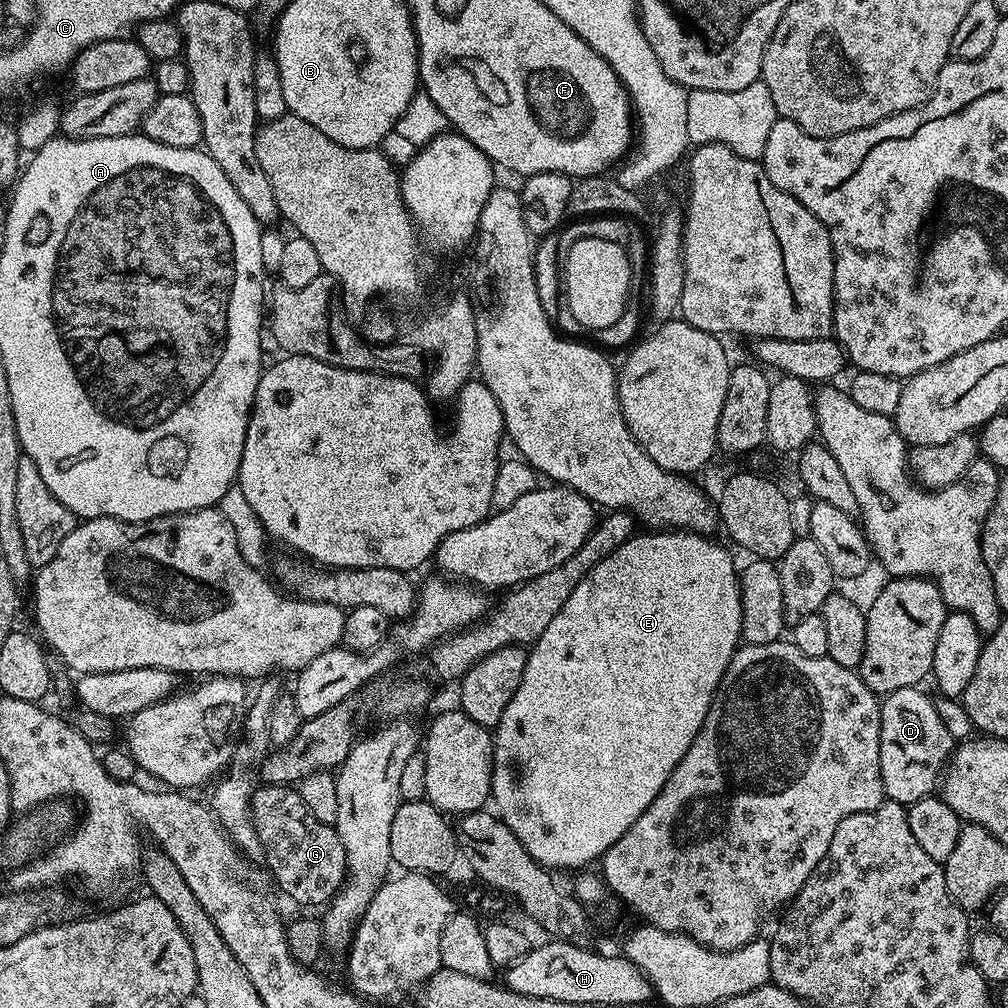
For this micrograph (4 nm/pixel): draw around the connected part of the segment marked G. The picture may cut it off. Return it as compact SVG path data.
M264 784L252 793L252 821L254 830L258 830L258 838L264 851L263 863L268 864L276 884L296 904L320 904L324 906L339 892L348 874L348 855L338 838L335 827L331 823L323 824L308 809L308 804L295 787L282 784Z

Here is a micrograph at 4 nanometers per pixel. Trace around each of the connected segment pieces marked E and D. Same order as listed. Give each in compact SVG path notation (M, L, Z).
M644 530L641 536L640 533L633 535L631 540L626 541L622 546L618 546L618 550L614 550L614 554L602 558L602 562L598 562L598 566L594 566L594 570L590 570L590 574L586 574L586 578L582 578L582 582L578 582L578 586L574 586L574 594L570 594L570 598L566 598L566 606L562 606L562 610L558 610L558 614L554 614L554 622L550 622L550 626L546 626L546 630L542 630L542 638L538 638L535 644L531 645L526 670L522 674L522 682L518 682L518 690L514 690L514 698L506 706L506 710L494 730L492 795L490 800L493 805L496 803L494 808L501 820L513 831L513 834L522 842L522 846L526 848L537 863L549 870L556 870L556 868L587 869L589 866L595 865L604 852L610 850L610 846L614 846L614 842L618 842L618 838L622 838L622 834L626 834L626 830L630 830L630 826L634 826L634 822L638 822L638 818L642 818L646 806L650 806L650 802L654 802L654 798L658 798L666 778L674 770L674 766L678 766L678 762L682 762L686 750L690 750L690 742L694 742L694 738L702 730L702 726L706 722L706 714L712 705L712 697L716 694L716 688L722 682L722 678L732 661L732 656L741 643L741 630L742 598L740 597L738 564L732 561L731 554L722 545L715 544L712 538L707 535L691 530Z
M919 687L903 688L887 693L880 705L880 777L887 799L895 804L905 806L918 802L922 798L933 795L942 780L942 773L949 760L952 759L954 741L945 723L935 710L935 702L931 695L920 692Z

